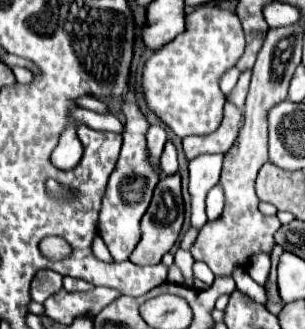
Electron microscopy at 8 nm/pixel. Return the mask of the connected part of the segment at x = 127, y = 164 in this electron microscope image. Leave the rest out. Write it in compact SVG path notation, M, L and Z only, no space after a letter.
M125 100L121 104L121 110L127 116L125 146L121 148L115 170L111 172L111 178L109 178L109 184L107 184L107 190L105 190L105 196L103 196L103 206L101 206L101 212L99 212L99 222L97 222L99 236L107 244L109 252L113 256L113 262L127 260L131 256L133 248L137 246L137 242L141 238L139 222L141 222L141 218L143 218L143 214L145 214L145 210L151 202L153 190L159 182L157 174L151 170L147 156L145 156L145 132L149 128L149 122L145 120L145 116L141 114L141 110L135 102Z

